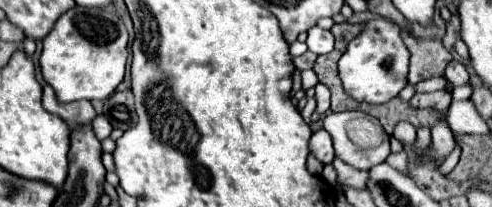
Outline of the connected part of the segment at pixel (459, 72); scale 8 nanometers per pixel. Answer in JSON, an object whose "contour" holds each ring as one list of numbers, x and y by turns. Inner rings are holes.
{"contour":[[451,61,449,67,445,69,445,79,453,87,459,87,459,85,467,85,469,83,469,73,467,73,467,69,459,61]]}

